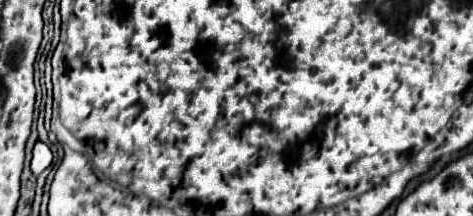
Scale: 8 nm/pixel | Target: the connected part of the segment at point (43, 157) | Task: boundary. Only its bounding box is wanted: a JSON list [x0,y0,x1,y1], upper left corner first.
[31,141,53,175]

